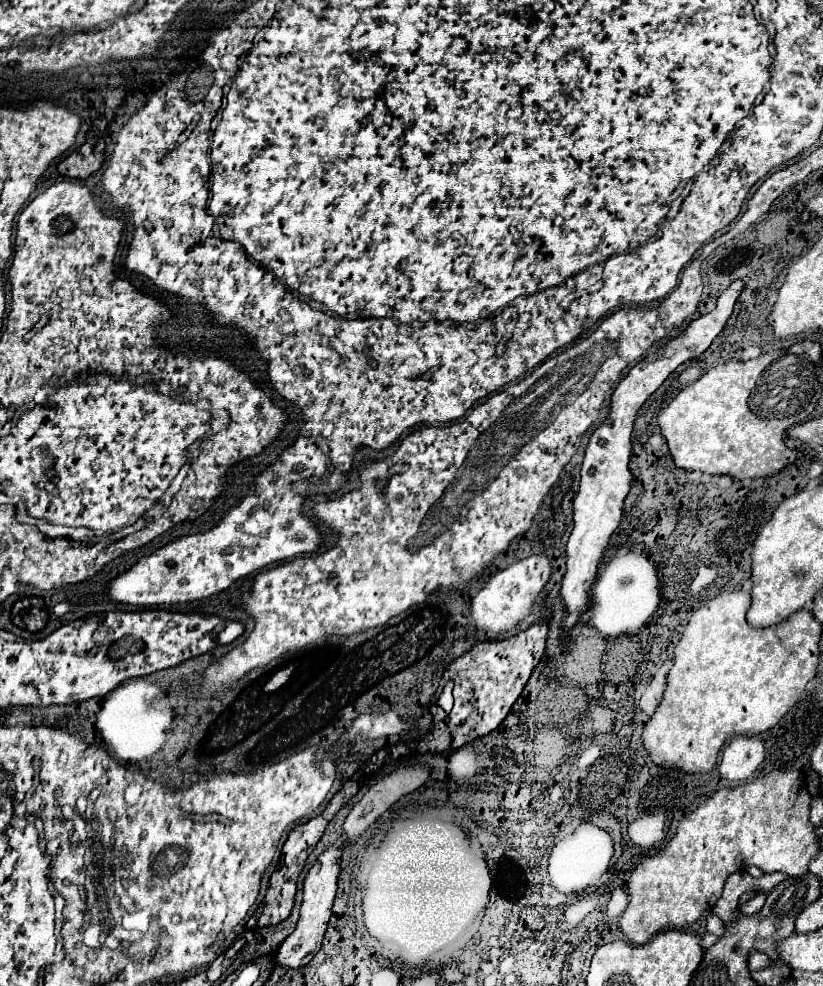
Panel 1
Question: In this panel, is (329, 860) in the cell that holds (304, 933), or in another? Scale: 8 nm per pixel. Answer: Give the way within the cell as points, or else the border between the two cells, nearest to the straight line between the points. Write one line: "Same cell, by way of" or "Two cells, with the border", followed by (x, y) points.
Same cell, by way of (325, 897)

